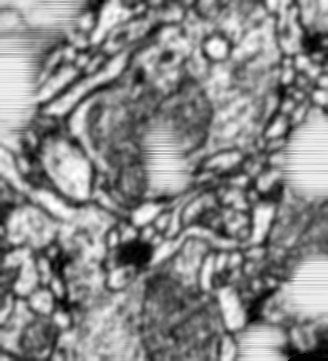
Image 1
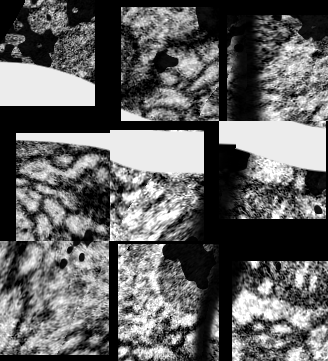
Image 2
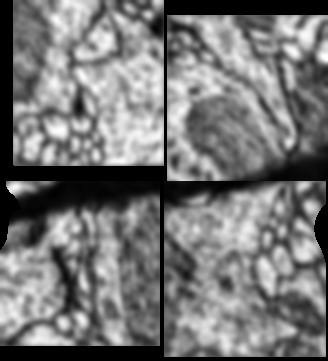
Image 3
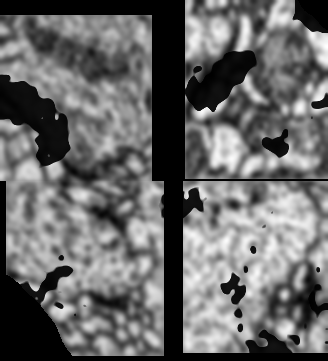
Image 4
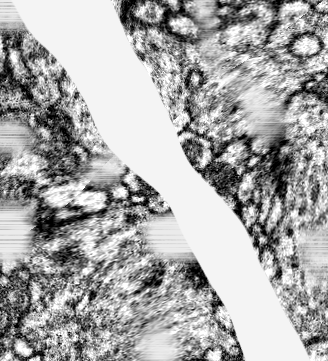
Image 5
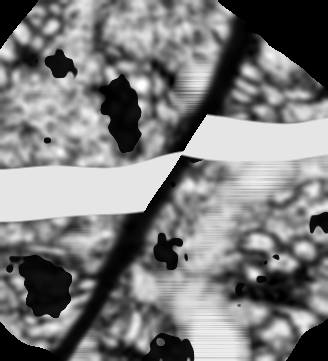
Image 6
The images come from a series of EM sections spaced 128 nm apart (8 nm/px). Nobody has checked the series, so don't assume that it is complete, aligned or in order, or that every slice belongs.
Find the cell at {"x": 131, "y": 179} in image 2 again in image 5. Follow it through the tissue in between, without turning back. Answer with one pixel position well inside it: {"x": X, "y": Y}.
{"x": 249, "y": 213}

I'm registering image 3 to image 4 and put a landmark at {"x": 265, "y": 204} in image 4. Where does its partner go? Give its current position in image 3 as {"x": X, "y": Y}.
{"x": 230, "y": 117}

